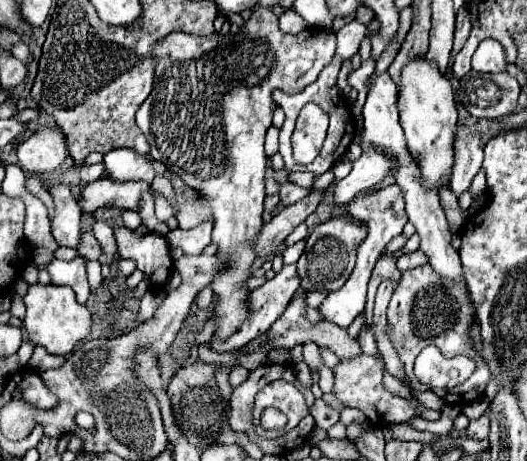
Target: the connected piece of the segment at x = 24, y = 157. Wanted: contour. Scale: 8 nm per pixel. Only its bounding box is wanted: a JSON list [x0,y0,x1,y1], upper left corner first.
[17,127,69,173]

